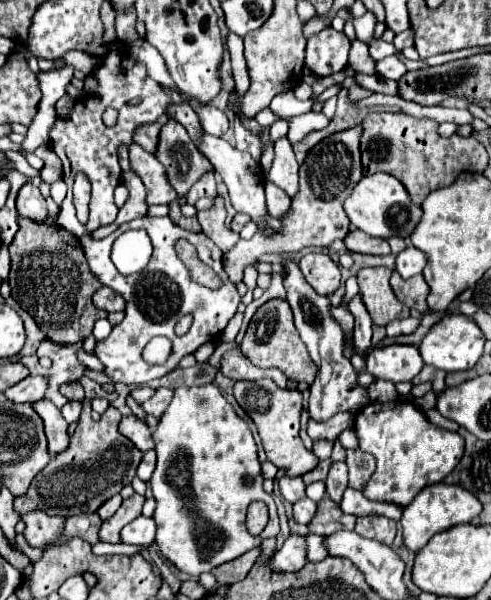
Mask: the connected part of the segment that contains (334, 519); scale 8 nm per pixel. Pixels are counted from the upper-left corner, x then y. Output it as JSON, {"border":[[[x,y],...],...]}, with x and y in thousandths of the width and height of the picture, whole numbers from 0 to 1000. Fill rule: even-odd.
{"border":[[[668,827],[648,837],[648,857],[627,873],[635,890],[680,890],[688,883],[721,883],[725,860],[709,860]]]}

